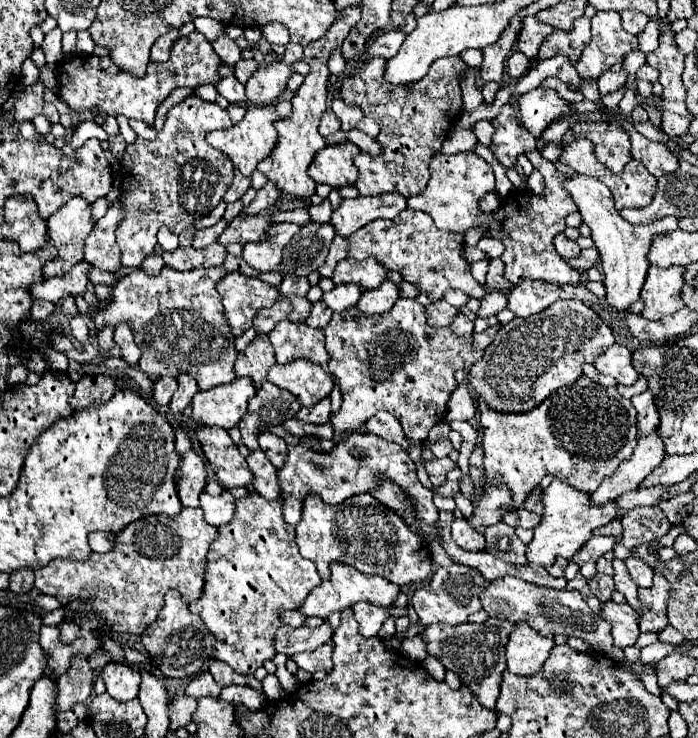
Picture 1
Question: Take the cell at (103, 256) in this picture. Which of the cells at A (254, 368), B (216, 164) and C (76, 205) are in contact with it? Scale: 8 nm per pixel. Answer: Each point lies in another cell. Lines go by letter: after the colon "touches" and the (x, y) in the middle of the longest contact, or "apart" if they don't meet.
A: apart
B: touches (118, 228)
C: touches (84, 241)

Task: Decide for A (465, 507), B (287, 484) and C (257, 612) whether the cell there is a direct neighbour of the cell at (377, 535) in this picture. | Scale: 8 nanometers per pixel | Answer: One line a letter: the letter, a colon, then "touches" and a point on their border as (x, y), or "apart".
A: apart
B: touches (326, 502)
C: touches (304, 556)

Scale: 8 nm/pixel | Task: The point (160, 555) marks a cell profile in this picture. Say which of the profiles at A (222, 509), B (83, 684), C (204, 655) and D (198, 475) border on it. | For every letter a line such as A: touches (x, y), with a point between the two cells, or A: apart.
A: touches (205, 518)
B: touches (70, 660)
C: touches (164, 604)
D: touches (191, 506)

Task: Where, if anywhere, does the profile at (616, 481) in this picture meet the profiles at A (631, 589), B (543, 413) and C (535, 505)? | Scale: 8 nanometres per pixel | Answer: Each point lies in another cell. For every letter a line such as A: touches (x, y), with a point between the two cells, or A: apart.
A: apart
B: touches (618, 466)
C: apart

